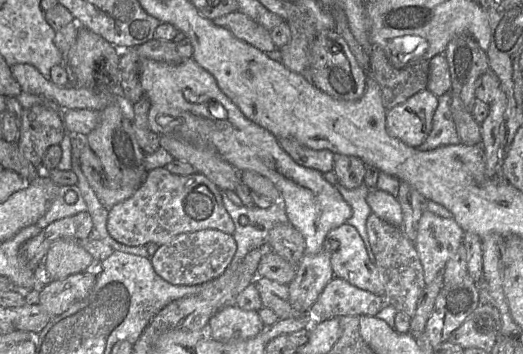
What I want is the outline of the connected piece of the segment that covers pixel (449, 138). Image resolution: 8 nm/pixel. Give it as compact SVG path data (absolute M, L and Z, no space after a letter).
M449 93L438 97L438 106L433 115L432 129L426 140L416 147L419 151L428 151L441 146L461 143L456 132L450 111Z

